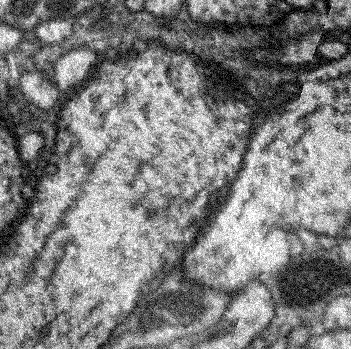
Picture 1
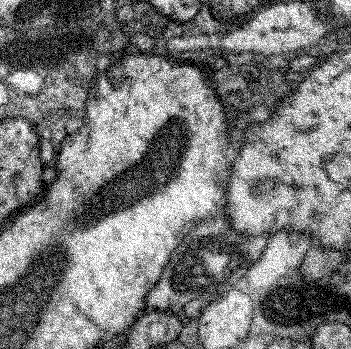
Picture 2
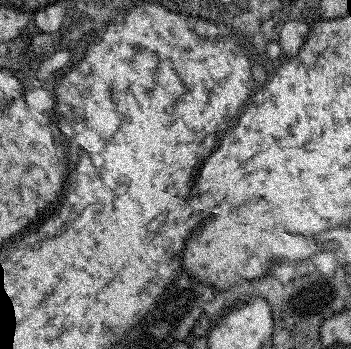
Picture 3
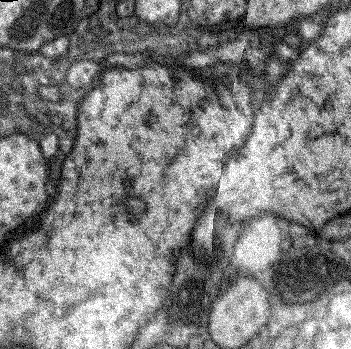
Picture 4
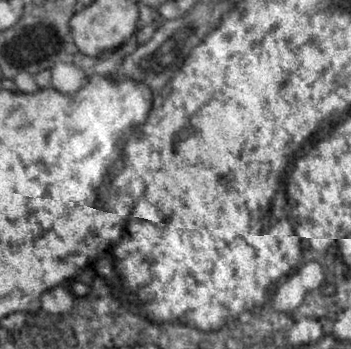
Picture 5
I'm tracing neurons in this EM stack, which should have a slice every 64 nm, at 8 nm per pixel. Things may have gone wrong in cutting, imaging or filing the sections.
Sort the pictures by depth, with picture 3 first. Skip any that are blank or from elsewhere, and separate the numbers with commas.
3, 5, 1, 4, 2

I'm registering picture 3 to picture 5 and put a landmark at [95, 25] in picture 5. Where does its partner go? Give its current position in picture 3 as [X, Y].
[253, 329]

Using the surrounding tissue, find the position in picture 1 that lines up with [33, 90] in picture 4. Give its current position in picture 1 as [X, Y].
[18, 80]

